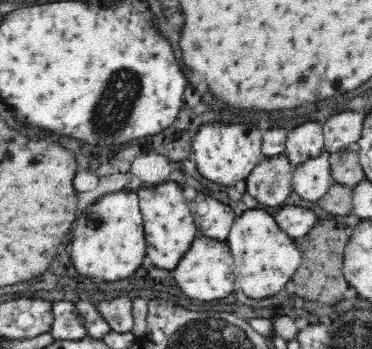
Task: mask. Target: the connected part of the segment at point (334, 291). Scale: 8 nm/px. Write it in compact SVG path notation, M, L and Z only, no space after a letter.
M331 216L320 218L304 237L295 240L297 248L302 249L302 261L292 275L296 287L293 296L309 299L310 303L324 303L324 305L334 305L342 299L344 291L348 289L348 281L342 275L342 255L353 228L340 224Z

